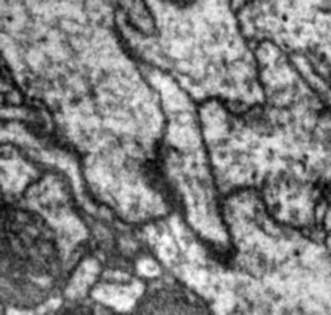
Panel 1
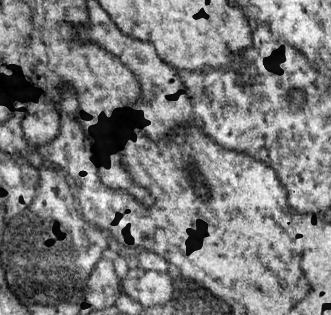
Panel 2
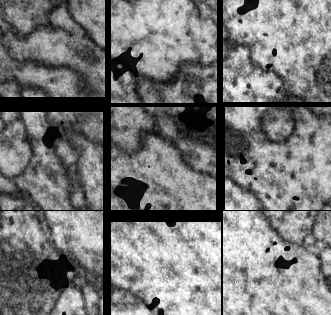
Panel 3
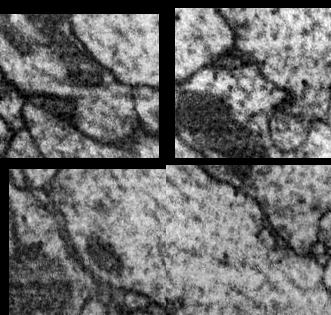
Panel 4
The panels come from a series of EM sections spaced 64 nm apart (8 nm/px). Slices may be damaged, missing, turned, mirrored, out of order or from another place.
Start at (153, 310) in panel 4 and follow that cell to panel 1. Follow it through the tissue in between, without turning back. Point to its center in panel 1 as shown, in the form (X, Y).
(118, 289)

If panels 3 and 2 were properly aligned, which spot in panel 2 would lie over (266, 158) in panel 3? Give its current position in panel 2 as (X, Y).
(285, 130)

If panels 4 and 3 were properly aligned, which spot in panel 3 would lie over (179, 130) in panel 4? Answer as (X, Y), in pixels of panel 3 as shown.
(158, 122)

